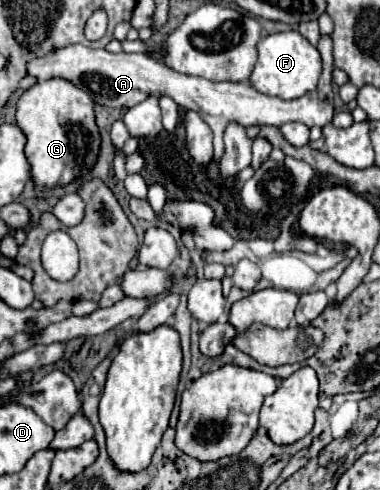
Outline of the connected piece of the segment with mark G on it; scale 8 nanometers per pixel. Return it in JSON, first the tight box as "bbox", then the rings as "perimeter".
{"bbox":[16,77,100,185],"perimeter":[[[52,77],[26,89],[16,105],[16,123],[28,139],[26,157],[38,185],[66,185],[88,173],[96,163],[100,135],[94,123],[92,99],[68,79]]]}

